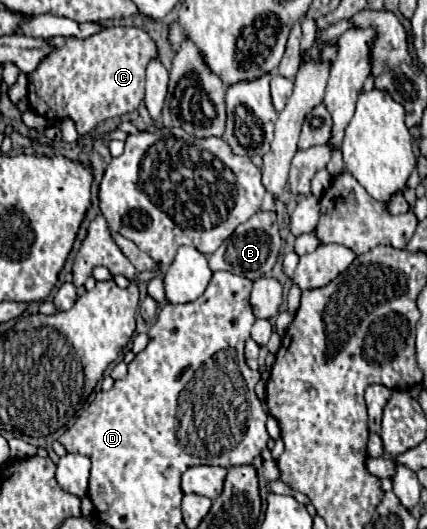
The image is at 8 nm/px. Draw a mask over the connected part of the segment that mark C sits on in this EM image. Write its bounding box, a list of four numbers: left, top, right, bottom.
[28,27,156,135]

